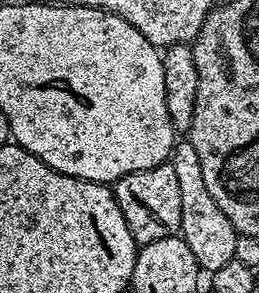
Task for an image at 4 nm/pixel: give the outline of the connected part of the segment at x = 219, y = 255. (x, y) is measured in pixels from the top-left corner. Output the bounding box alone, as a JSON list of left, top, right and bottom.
[169,141,239,273]

